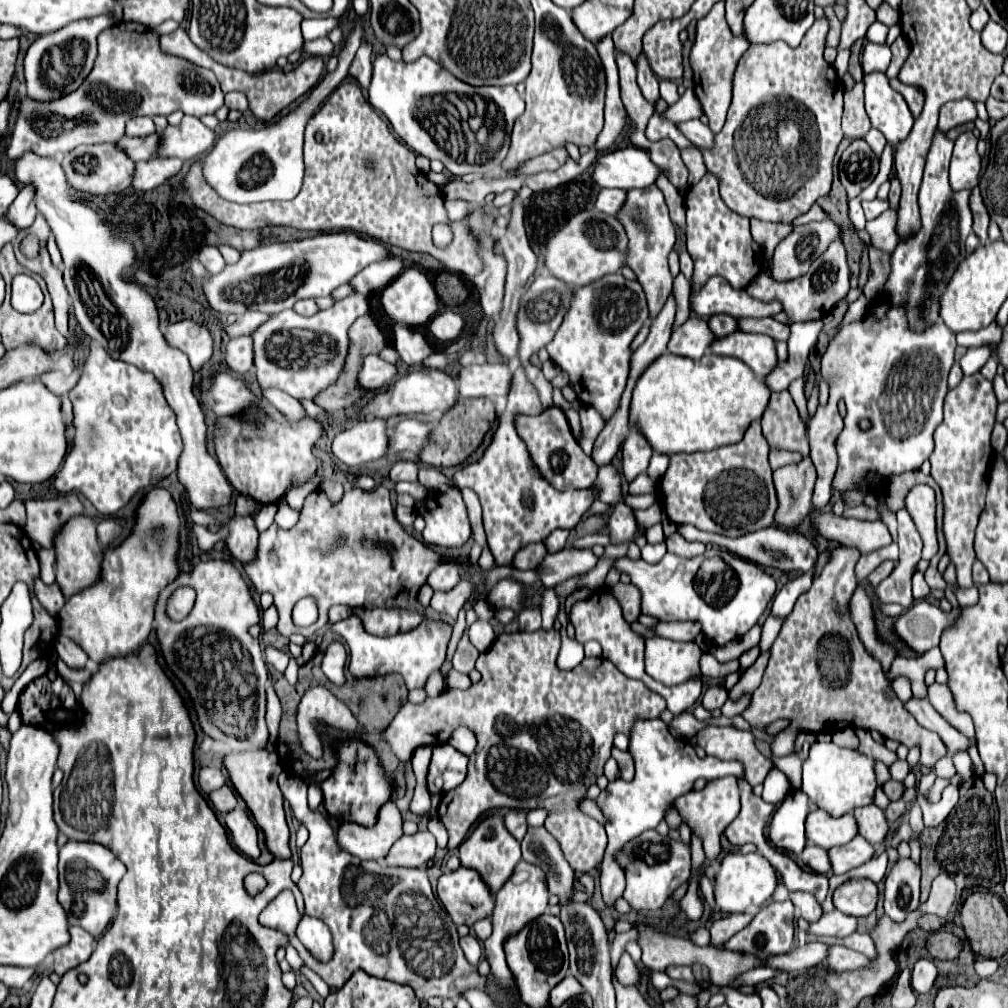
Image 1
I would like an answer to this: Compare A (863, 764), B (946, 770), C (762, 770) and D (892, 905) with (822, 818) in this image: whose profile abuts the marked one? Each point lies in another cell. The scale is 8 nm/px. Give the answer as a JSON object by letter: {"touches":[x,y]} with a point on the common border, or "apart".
{"A":{"touches":[831,813]},"B":"apart","C":"apart","D":"apart"}

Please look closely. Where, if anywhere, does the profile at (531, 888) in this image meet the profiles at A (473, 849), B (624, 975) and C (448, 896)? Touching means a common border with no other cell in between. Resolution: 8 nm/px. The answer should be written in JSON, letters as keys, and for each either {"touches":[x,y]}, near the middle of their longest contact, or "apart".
{"A":{"touches":[509,877]},"B":"apart","C":{"touches":[493,906]}}

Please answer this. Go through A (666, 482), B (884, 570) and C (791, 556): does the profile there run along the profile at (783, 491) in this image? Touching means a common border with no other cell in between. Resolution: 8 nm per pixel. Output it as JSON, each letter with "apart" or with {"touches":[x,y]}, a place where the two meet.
{"A":{"touches":[776,497]},"B":"apart","C":{"touches":[784,528]}}

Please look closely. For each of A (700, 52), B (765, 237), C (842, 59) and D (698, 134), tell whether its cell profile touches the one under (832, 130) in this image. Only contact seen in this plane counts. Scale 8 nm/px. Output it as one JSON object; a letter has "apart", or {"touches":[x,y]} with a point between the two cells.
{"A":{"touches":[731,90]},"B":{"touches":[769,221]},"C":{"touches":[835,72]},"D":{"touches":[712,144]}}

